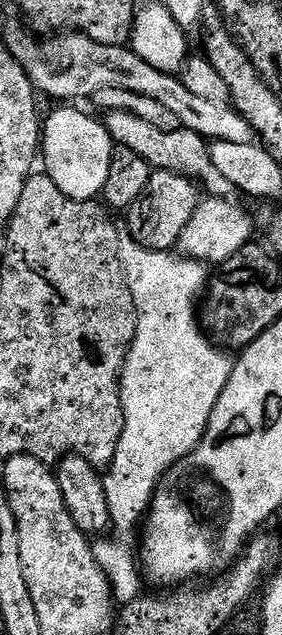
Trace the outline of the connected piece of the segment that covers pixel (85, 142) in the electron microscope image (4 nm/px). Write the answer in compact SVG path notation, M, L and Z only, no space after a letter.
M58 107L47 121L45 118L40 129L40 157L41 160L46 160L46 176L52 179L52 183L56 183L56 187L60 187L60 191L64 191L64 195L77 201L92 201L101 194L102 188L108 183L108 167L112 167L115 148L116 144L105 124L86 113L81 113L78 107Z

